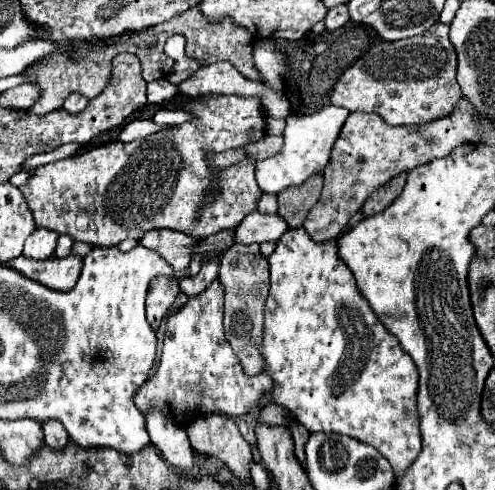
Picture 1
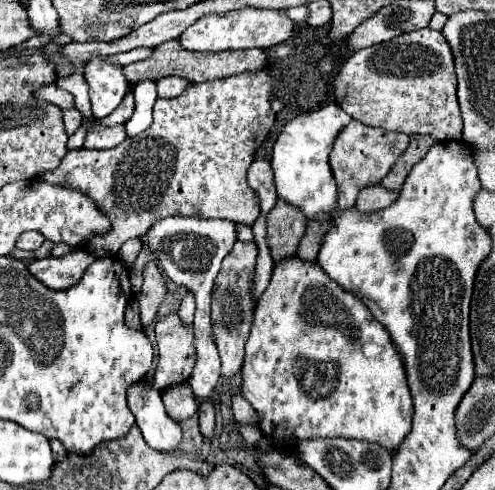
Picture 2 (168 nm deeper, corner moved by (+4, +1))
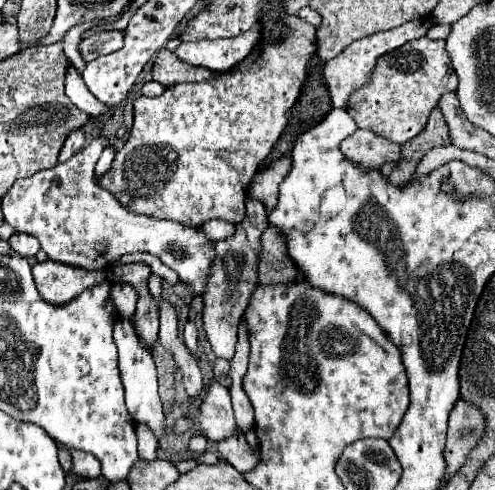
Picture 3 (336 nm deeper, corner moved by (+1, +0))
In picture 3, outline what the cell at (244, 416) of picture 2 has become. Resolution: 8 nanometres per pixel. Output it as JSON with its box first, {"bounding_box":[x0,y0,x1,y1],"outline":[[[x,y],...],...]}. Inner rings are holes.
{"bounding_box":[212,359,232,387],"outline":[[[216,359],[214,365],[212,365],[212,371],[214,371],[214,379],[224,385],[224,387],[230,387],[232,385],[232,379],[230,379],[230,363],[226,359]]]}

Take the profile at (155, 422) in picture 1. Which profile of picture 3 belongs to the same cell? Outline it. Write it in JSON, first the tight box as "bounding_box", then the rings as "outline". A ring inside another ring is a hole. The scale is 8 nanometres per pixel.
{"bounding_box":[114,319,164,439],"outline":[[[118,319],[114,325],[114,343],[118,347],[120,355],[120,375],[122,383],[126,389],[126,407],[128,413],[136,423],[146,423],[158,439],[164,435],[164,413],[162,413],[162,403],[158,397],[158,379],[156,379],[156,365],[152,359],[152,353],[140,345],[138,335],[134,331],[134,325],[130,319]]]}

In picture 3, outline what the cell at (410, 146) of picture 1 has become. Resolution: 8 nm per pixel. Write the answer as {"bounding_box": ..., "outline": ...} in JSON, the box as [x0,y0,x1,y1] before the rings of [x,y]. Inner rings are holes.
{"bounding_box":[340,129,400,169],"outline":[[[356,129],[348,135],[340,143],[340,149],[348,159],[354,159],[364,169],[378,169],[386,161],[400,161],[400,145],[392,145],[390,141],[384,141],[376,133],[364,129]]]}

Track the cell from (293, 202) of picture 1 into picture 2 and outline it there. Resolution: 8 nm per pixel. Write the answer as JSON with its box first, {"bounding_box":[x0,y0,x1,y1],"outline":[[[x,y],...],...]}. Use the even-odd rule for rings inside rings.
{"bounding_box":[267,200,305,260],"outline":[[[277,200],[273,210],[267,214],[267,244],[275,260],[293,256],[297,252],[305,224],[305,214],[297,206]]]}

